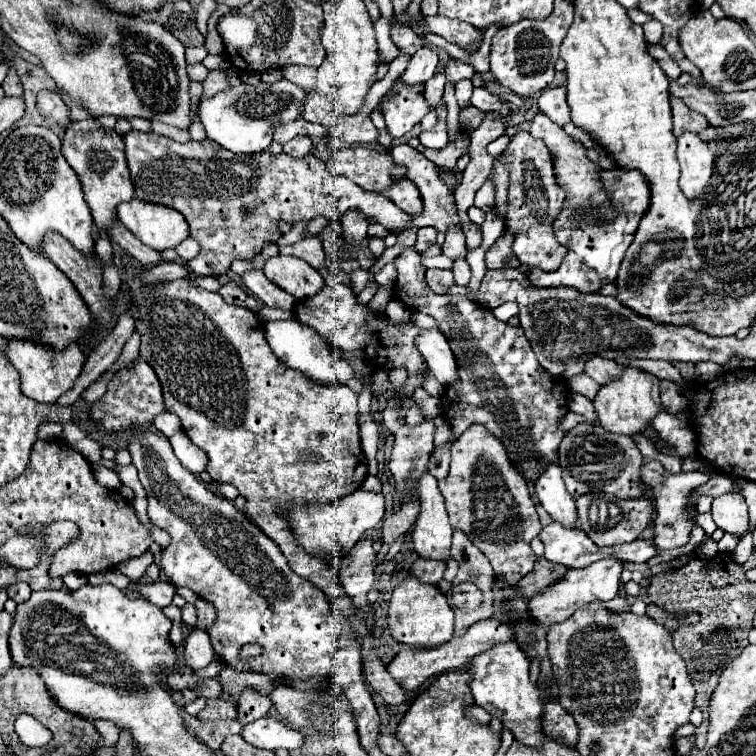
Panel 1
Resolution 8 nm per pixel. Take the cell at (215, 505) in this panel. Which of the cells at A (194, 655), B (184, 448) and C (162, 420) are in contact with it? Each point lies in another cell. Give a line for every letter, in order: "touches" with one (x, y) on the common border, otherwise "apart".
A: touches (209, 642)
B: touches (179, 460)
C: touches (163, 434)

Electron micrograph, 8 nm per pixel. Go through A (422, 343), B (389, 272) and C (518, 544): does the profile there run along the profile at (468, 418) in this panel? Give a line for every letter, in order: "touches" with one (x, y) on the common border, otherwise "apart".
A: touches (453, 355)
B: touches (396, 275)
C: touches (501, 443)

